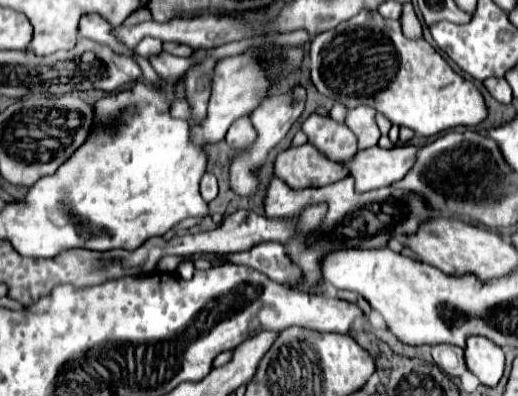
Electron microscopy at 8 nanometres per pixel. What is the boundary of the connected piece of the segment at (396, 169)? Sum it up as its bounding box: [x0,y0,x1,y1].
[339,145,417,191]

